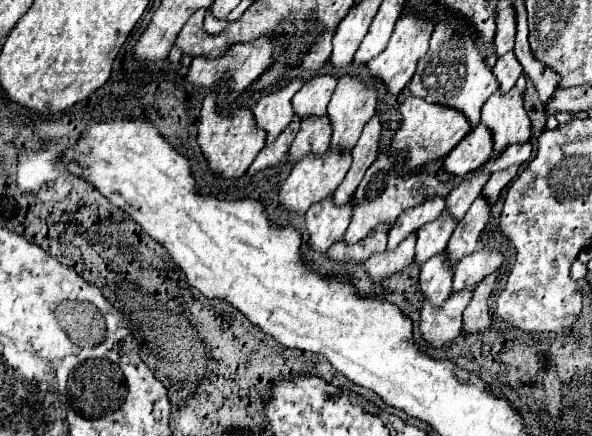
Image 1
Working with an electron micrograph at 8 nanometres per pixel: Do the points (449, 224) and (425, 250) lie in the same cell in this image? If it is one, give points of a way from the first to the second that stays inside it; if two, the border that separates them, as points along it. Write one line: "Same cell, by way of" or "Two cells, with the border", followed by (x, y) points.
Same cell, by way of (439, 240)

